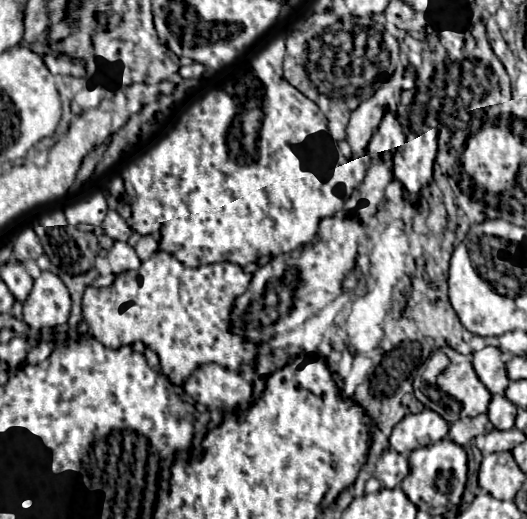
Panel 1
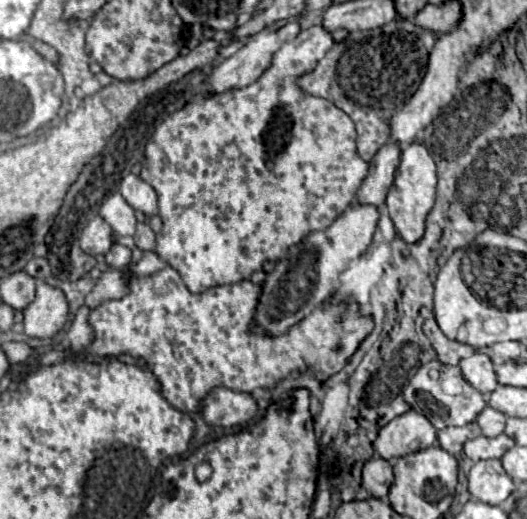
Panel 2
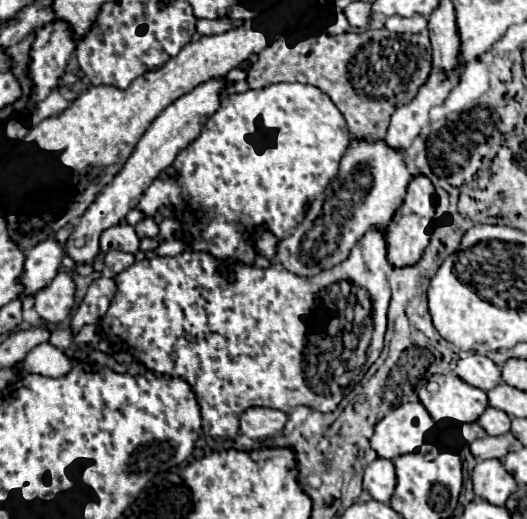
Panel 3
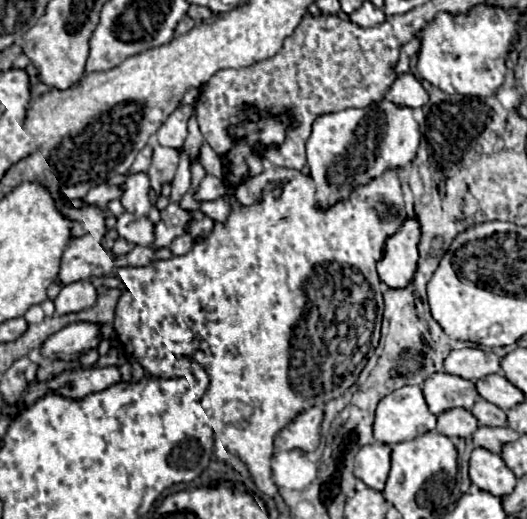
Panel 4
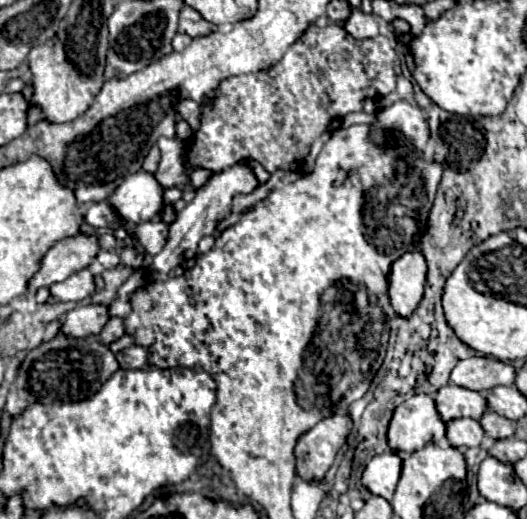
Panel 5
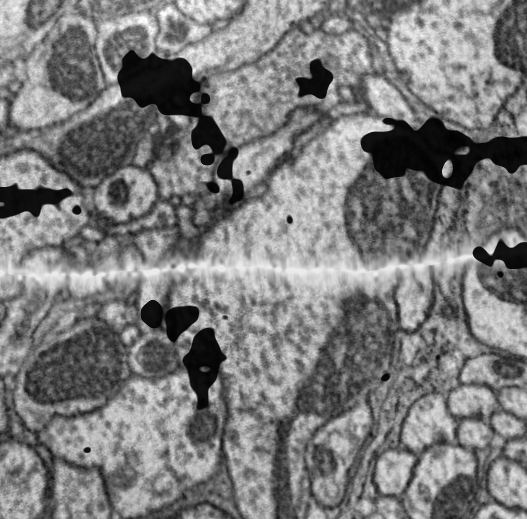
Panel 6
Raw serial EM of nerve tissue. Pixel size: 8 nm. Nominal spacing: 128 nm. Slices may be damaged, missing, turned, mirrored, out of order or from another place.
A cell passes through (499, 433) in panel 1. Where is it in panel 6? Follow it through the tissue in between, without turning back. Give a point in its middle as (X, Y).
(524, 450)

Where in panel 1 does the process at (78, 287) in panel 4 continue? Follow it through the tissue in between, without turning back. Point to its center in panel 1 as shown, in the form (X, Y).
(50, 305)

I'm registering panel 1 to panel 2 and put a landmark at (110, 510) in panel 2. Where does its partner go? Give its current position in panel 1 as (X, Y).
(120, 499)

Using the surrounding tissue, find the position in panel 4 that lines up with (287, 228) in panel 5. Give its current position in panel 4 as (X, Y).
(279, 217)

